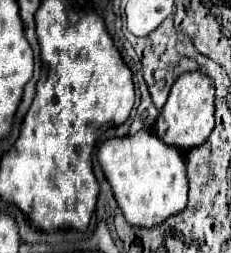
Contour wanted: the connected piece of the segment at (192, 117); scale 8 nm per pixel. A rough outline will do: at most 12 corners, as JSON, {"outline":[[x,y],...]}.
{"outline":[[201,71],[171,87],[155,133],[183,151],[215,127],[215,87]]}

